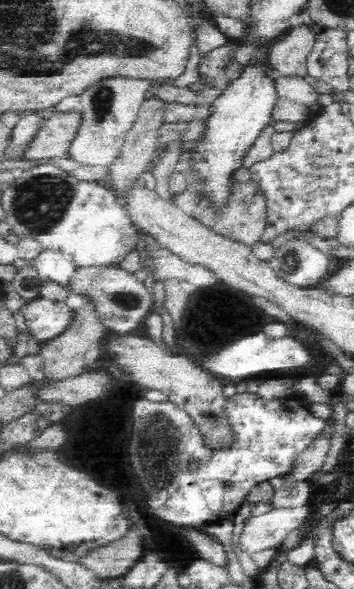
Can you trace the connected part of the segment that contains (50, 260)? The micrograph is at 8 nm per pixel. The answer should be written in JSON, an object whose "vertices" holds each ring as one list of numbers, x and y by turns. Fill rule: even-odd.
{"vertices":[[48,249,41,251,35,259,31,260,31,263,36,267,42,280,55,281,65,287,75,269,71,260,55,250]]}

